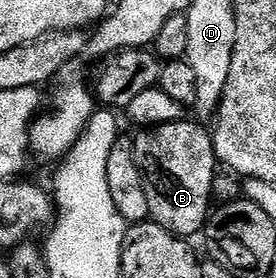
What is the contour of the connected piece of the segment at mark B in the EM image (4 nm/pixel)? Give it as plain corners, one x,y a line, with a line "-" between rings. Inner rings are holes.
182,120
151,126
140,131
141,135
133,138
133,155
135,164
139,164
139,172
143,176
143,188
147,192
149,201
149,216
167,232
177,235
178,238
192,239
192,234
200,235
204,231
206,221
211,213
209,201
214,201
213,183
219,177
219,163
217,153
213,150
213,135
205,130
196,121

